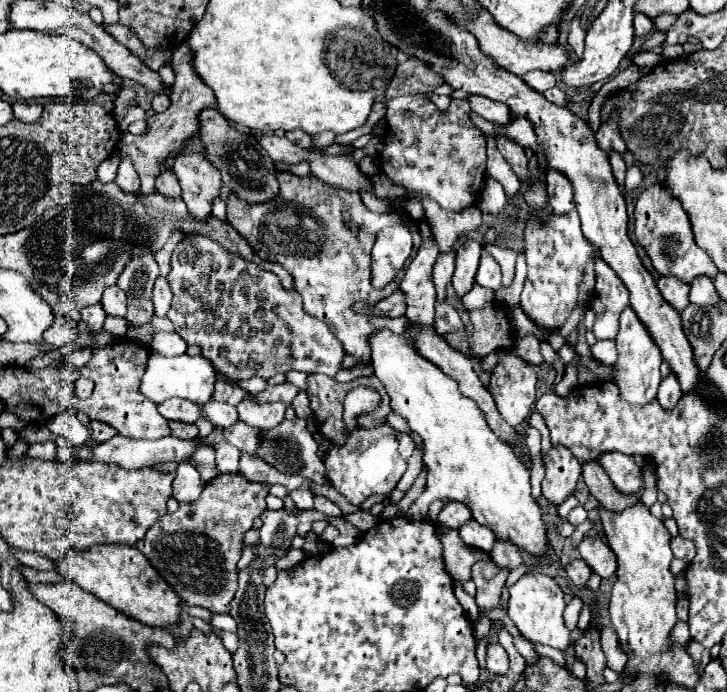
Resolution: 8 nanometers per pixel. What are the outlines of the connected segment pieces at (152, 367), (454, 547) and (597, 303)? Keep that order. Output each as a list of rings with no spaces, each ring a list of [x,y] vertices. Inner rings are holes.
[[[156,351],[150,353],[148,359],[148,367],[146,373],[142,377],[142,385],[140,391],[154,403],[162,403],[166,399],[172,397],[182,397],[182,399],[190,399],[190,401],[198,401],[198,403],[206,403],[212,397],[214,391],[214,383],[216,383],[216,367],[212,367],[212,361],[196,355],[178,355],[178,357],[164,357]]]
[[[440,527],[440,539],[444,545],[444,563],[446,571],[454,581],[466,583],[470,581],[470,569],[476,561],[490,561],[492,557],[476,547],[468,547],[456,529]]]
[[[594,259],[594,271],[596,271],[596,289],[592,299],[592,309],[596,309],[598,317],[592,327],[598,341],[602,339],[616,339],[616,331],[620,327],[618,317],[624,307],[630,305],[628,289],[622,283],[622,279],[612,271],[604,259]]]

